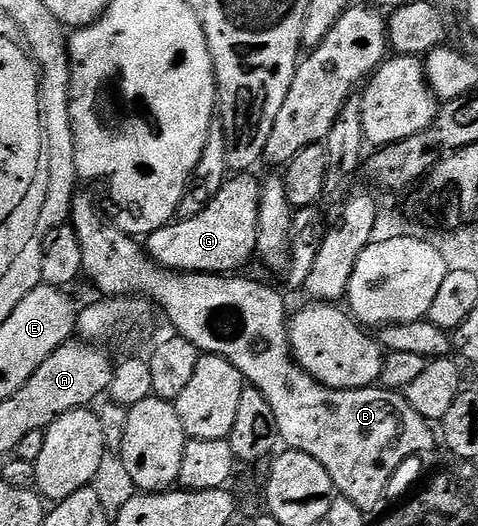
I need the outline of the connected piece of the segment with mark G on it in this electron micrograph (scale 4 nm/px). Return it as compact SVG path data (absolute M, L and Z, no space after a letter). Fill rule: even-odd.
M250 174L231 175L196 218L165 224L145 237L145 251L171 272L234 274L242 270L250 259L255 259L258 251L256 230L262 190L259 181L252 177Z

